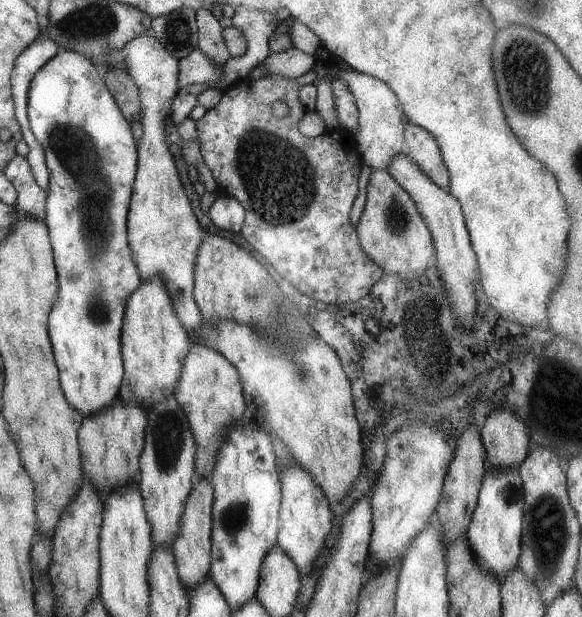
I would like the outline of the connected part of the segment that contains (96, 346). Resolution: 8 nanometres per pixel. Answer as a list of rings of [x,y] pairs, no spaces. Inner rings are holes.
[[[60,49],[57,55],[48,61],[32,77],[30,88],[28,89],[27,115],[36,140],[44,149],[46,157],[46,166],[49,171],[49,187],[46,193],[46,207],[44,207],[45,223],[49,231],[49,239],[52,245],[57,277],[58,277],[58,293],[56,293],[56,301],[54,307],[48,315],[49,337],[54,349],[56,366],[59,370],[60,387],[68,400],[68,403],[77,409],[84,417],[91,416],[104,408],[112,406],[115,399],[119,395],[121,381],[123,380],[124,361],[122,358],[122,331],[123,318],[126,310],[126,303],[130,299],[130,295],[136,291],[136,287],[140,285],[140,271],[136,267],[136,259],[132,257],[132,247],[130,241],[126,239],[127,217],[130,211],[130,203],[132,201],[132,193],[134,191],[134,181],[138,171],[138,151],[137,142],[132,134],[131,125],[128,119],[122,115],[118,103],[114,101],[114,97],[106,88],[101,77],[101,69],[83,54],[78,52],[66,51]]]

